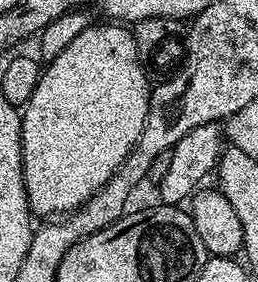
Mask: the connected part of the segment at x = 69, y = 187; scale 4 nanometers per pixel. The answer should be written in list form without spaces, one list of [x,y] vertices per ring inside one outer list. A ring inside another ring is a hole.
[[[97,23],[90,24],[89,28],[84,29],[74,41],[69,44],[65,50],[59,51],[59,55],[55,55],[55,59],[48,62],[44,67],[45,70],[40,70],[39,76],[36,78],[33,86],[33,94],[28,102],[23,106],[23,112],[21,113],[21,162],[23,163],[23,179],[25,180],[25,190],[27,191],[27,199],[29,200],[29,212],[36,215],[41,219],[49,219],[54,215],[68,215],[74,213],[77,209],[87,203],[87,199],[91,199],[91,195],[95,195],[95,191],[99,191],[99,187],[103,187],[113,177],[114,173],[118,172],[124,166],[125,162],[129,159],[129,152],[135,147],[135,143],[139,139],[139,135],[143,131],[143,123],[147,119],[147,111],[149,110],[149,95],[151,92],[151,81],[145,78],[145,69],[141,66],[143,61],[142,54],[138,53],[135,43],[133,42],[132,32],[124,24],[121,23],[104,23],[105,25],[97,25]]]

